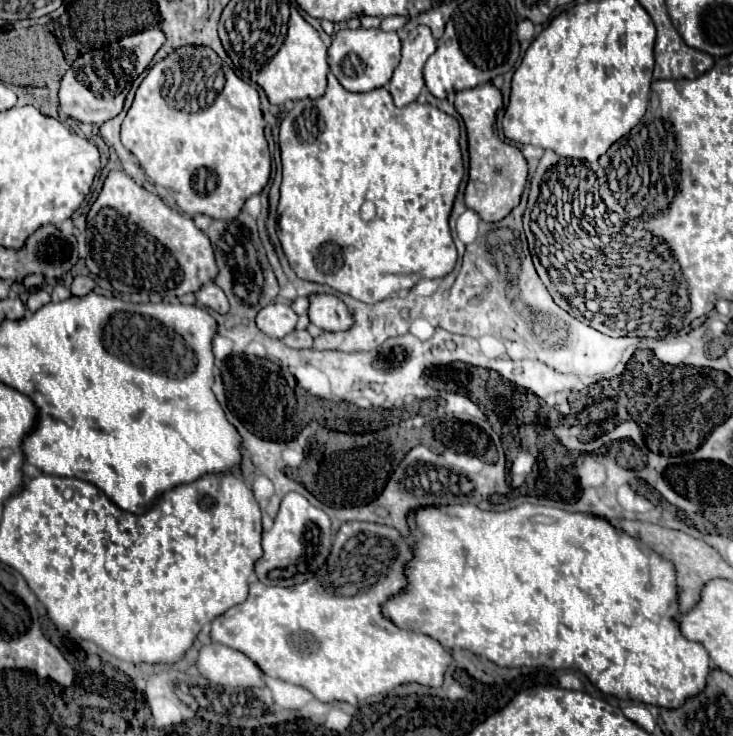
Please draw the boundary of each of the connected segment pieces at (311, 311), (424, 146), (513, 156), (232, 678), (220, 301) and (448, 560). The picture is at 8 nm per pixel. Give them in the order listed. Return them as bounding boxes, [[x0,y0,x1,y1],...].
[[307,293,353,331],[277,73,463,303],[455,83,527,221],[197,643,261,687],[195,283,229,313],[381,503,709,709]]

